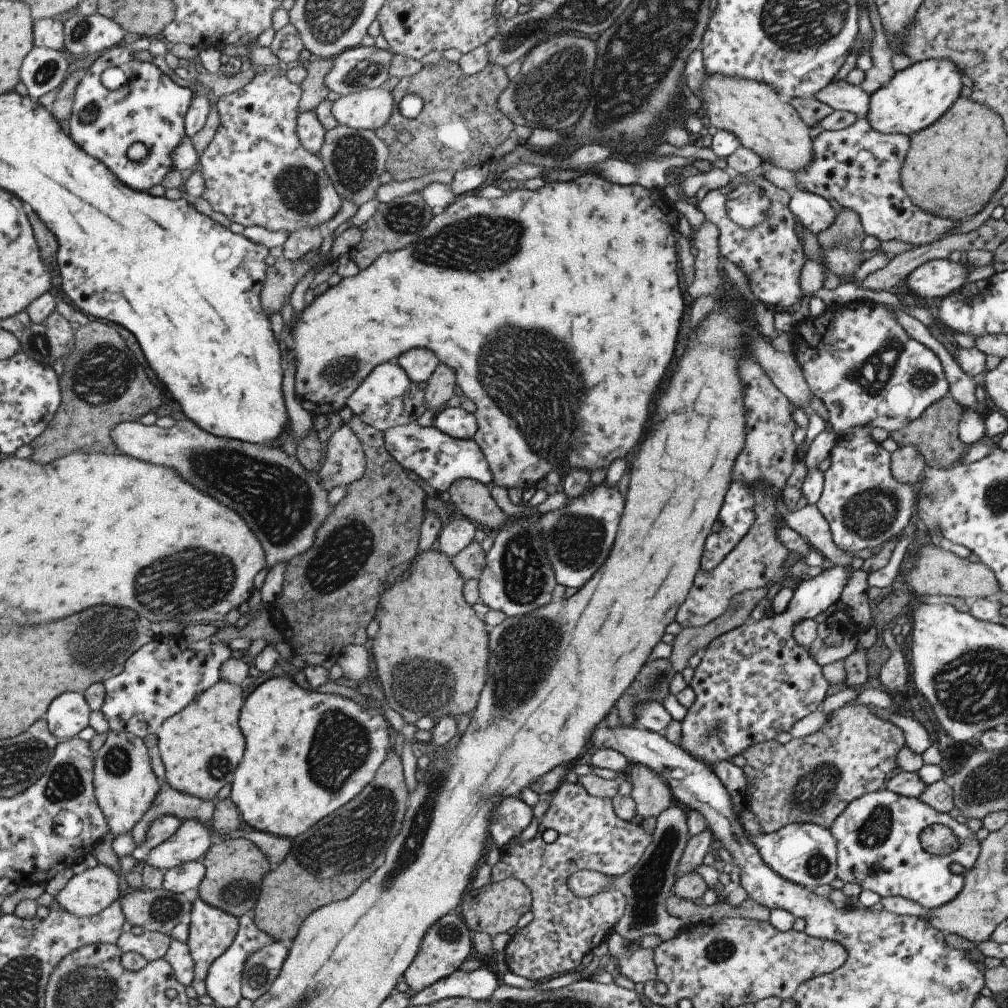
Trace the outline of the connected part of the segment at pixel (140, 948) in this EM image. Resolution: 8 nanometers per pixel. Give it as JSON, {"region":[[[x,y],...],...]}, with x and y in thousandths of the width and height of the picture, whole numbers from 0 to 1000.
{"region":[[[143,924],[135,929],[127,925],[118,930],[116,938],[122,945],[141,946],[149,955],[156,951],[164,951],[170,934],[171,931],[162,926]]]}

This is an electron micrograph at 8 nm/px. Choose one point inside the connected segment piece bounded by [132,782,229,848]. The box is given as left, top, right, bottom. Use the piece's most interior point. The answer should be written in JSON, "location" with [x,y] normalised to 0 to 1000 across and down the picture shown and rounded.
{"location":[169,795]}

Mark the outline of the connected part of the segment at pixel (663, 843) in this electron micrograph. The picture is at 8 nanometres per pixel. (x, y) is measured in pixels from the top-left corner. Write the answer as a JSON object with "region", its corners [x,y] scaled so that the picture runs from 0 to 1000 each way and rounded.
{"region":[[[664,799],[650,811],[642,841],[635,852],[618,867],[603,870],[592,864],[573,863],[563,870],[563,882],[571,890],[584,890],[596,884],[615,884],[619,889],[620,901],[614,913],[607,919],[619,936],[632,937],[636,930],[649,927],[657,934],[668,931],[679,917],[662,906],[660,892],[667,887],[671,873],[671,859],[683,832],[683,819],[680,804]]]}

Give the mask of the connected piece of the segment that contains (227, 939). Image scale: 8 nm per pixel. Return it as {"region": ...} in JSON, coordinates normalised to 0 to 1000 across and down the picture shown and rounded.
{"region":[[[196,884],[188,888],[191,893],[190,914],[188,916],[186,935],[194,954],[190,979],[194,983],[195,988],[201,988],[202,986],[206,986],[205,970],[208,966],[208,960],[232,937],[232,933],[236,930],[237,922],[239,922],[239,911],[228,908],[225,904],[220,904],[217,900],[209,899],[198,890]]]}

